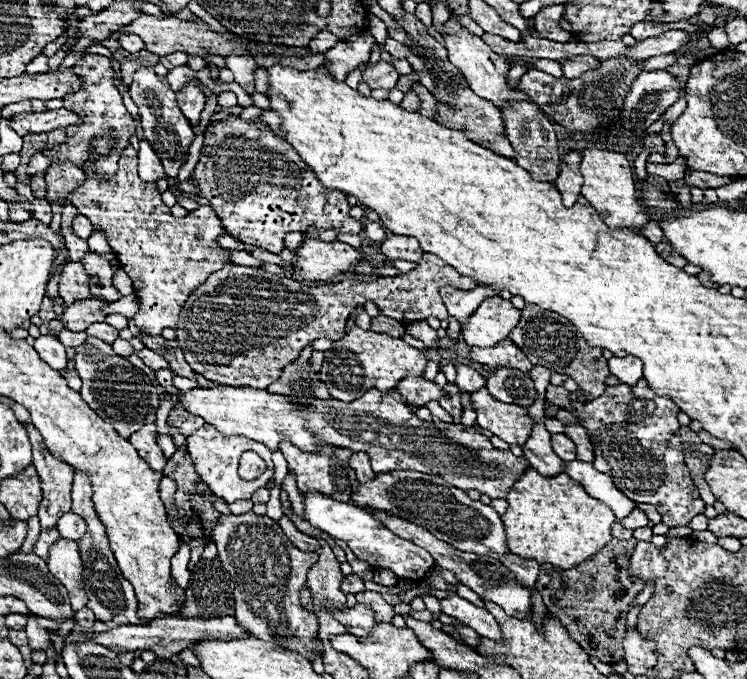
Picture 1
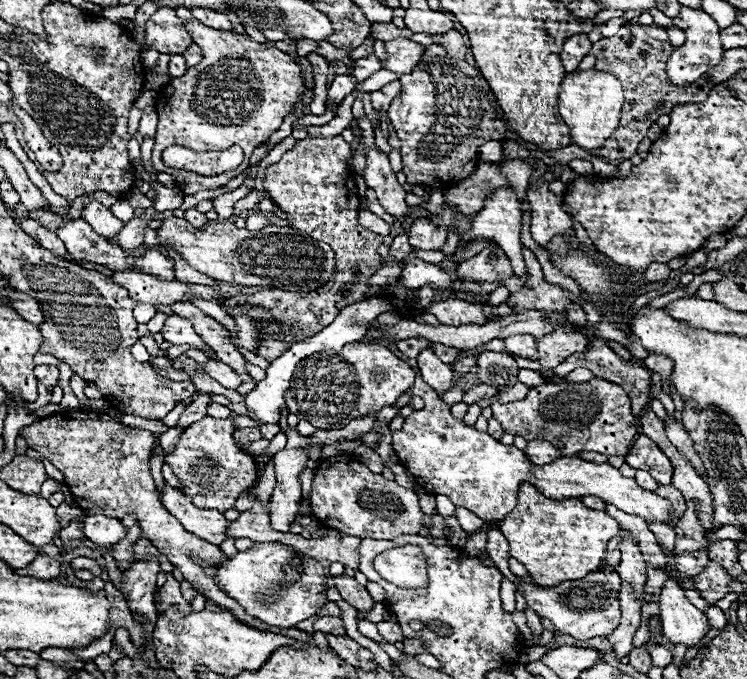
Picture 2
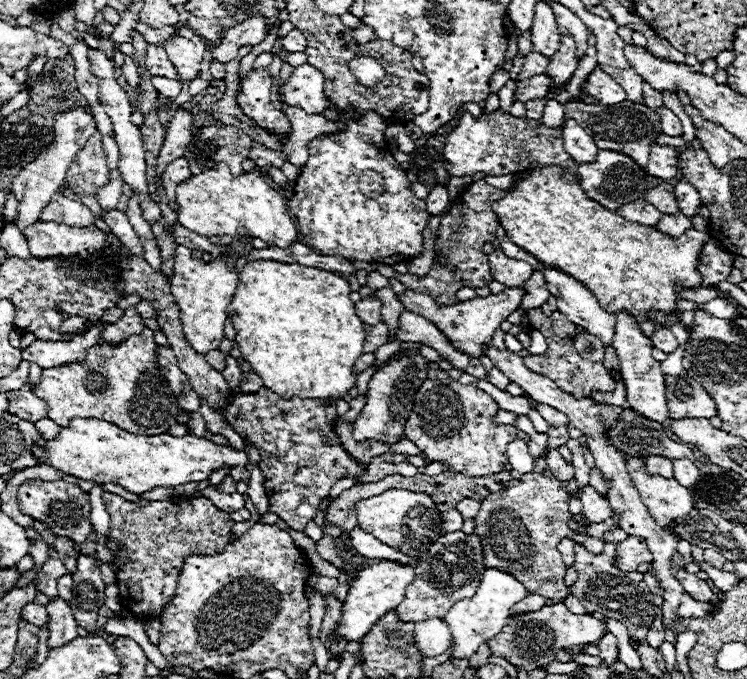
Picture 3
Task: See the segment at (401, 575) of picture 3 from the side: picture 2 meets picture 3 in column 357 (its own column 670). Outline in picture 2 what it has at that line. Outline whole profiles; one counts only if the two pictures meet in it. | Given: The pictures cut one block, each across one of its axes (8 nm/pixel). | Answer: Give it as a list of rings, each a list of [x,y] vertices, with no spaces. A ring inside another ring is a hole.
[[[668,578],[662,586],[660,608],[662,630],[674,644],[686,644],[688,648],[700,646],[702,638],[710,632],[708,618],[688,602],[684,588],[674,578]]]

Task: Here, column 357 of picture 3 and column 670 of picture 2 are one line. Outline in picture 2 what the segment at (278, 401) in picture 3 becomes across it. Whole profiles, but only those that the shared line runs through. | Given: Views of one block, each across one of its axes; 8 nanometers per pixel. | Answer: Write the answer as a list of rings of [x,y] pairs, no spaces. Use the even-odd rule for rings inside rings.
[[[640,434],[630,452],[626,454],[626,464],[632,466],[634,470],[646,470],[652,474],[652,478],[656,478],[660,484],[668,484],[672,480],[672,464],[668,460],[668,456],[656,446],[656,442],[652,442],[648,436]]]

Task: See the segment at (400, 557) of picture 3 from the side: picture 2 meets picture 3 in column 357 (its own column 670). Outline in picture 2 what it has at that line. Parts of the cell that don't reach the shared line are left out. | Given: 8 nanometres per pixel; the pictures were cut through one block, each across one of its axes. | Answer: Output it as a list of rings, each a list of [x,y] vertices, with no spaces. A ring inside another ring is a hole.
[[[648,522],[648,528],[654,532],[654,536],[658,538],[658,542],[668,548],[674,550],[674,540],[676,540],[676,532],[672,526],[664,524],[664,522]]]

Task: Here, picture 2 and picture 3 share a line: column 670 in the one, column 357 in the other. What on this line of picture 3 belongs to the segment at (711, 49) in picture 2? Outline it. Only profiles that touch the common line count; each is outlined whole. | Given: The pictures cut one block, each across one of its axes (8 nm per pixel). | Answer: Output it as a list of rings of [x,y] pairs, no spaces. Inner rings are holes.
[[[354,56],[350,60],[350,68],[356,80],[360,80],[364,86],[372,86],[384,78],[384,68],[370,56]]]

